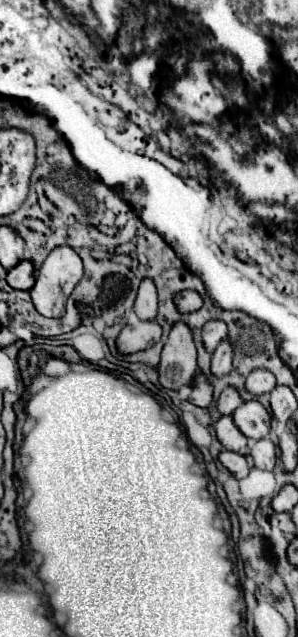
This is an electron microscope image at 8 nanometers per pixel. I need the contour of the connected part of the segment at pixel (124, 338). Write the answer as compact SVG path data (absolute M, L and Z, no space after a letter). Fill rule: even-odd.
M138 318L130 320L116 340L120 354L134 354L138 350L154 346L162 336L162 328L156 322L142 322Z

